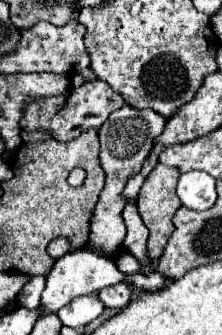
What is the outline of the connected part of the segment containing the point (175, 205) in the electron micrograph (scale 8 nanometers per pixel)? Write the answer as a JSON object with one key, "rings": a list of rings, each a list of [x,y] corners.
{"rings":[[[158,164],[150,176],[146,178],[144,186],[140,188],[140,194],[138,194],[138,210],[140,210],[140,216],[146,224],[146,228],[150,230],[150,236],[148,236],[148,250],[146,254],[152,258],[152,260],[158,260],[162,256],[162,250],[170,238],[170,234],[174,232],[174,224],[172,224],[172,216],[176,214],[176,210],[180,208],[180,200],[176,196],[176,182],[178,182],[178,176],[180,172],[178,170],[172,170],[164,164]]]}

